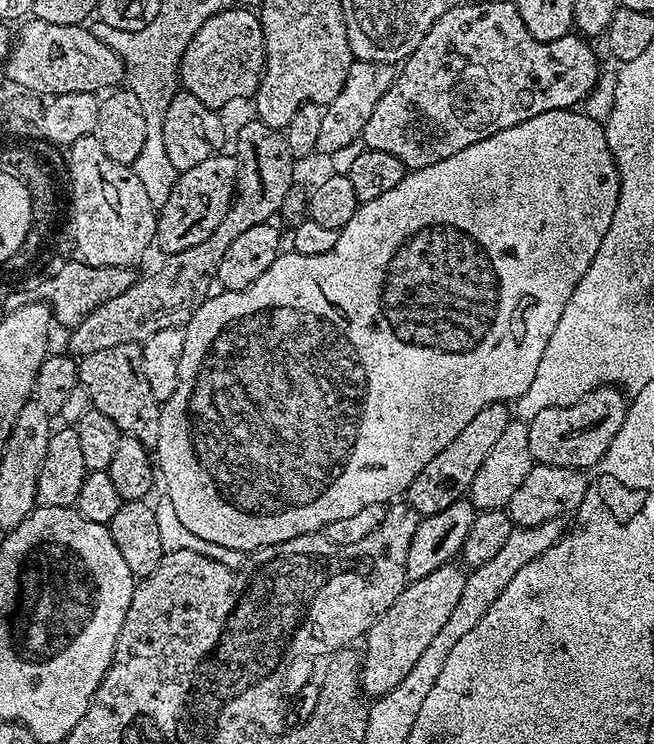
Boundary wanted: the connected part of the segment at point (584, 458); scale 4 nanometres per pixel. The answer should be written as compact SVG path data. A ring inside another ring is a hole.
M609 386L596 388L570 406L541 410L539 414L534 414L534 418L526 424L533 461L546 466L595 469L606 454L610 442L614 442L614 434L622 430L628 406L625 393L615 386Z

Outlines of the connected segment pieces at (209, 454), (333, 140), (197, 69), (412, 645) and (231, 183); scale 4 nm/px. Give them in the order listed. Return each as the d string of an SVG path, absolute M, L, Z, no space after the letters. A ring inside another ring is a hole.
M571 108L546 110L542 114L534 114L534 118L526 122L518 122L518 126L498 130L498 134L490 134L490 138L482 138L474 142L474 146L466 146L466 150L458 150L458 154L450 154L450 158L442 158L442 162L434 162L425 168L409 171L402 178L402 182L394 186L394 190L379 195L373 201L361 203L357 207L354 218L350 218L350 222L346 222L346 226L340 229L340 237L338 242L334 242L334 250L317 256L303 256L291 250L285 251L277 256L270 270L266 270L266 274L262 274L258 282L246 286L240 292L224 290L219 293L221 296L209 295L184 328L182 362L178 370L180 381L170 399L163 401L160 410L158 442L154 449L159 475L160 472L164 475L164 484L168 487L165 488L166 494L170 502L174 502L174 510L178 513L182 526L186 526L186 530L190 530L193 534L198 534L198 538L206 538L206 542L218 542L218 546L230 546L234 550L252 554L252 551L255 553L257 550L262 550L267 544L286 542L290 538L304 536L308 532L319 533L327 529L330 522L355 514L357 510L362 510L362 506L387 505L403 497L408 491L410 482L418 478L418 470L422 470L422 466L426 466L426 462L430 462L430 458L434 458L434 454L438 454L438 450L442 450L446 442L454 442L454 438L458 438L458 434L466 430L466 426L474 418L474 414L478 414L478 410L482 410L488 404L515 402L522 394L526 394L526 390L530 390L530 382L534 382L534 374L538 374L538 362L542 362L542 350L546 350L546 342L550 342L550 334L554 334L554 326L558 326L558 318L562 318L562 310L566 302L570 302L570 294L574 294L574 286L578 286L582 274L586 274L590 262L594 262L594 254L598 254L598 246L602 246L602 238L606 230L610 230L610 218L614 218L619 189L620 175L612 157L612 151L608 148L601 121L591 120L590 117L583 116L580 110Z
M355 59L347 75L346 83L334 102L328 104L322 113L322 126L318 135L317 151L330 156L339 148L350 144L354 139L359 138L364 133L366 122L370 120L370 115L374 108L378 106L382 95L396 80L397 69L391 63L382 60L357 60Z
M233 6L211 16L194 34L178 65L178 80L185 93L217 110L231 100L255 97L264 72L264 31L259 15L248 8ZM240 64L239 76L226 76L228 68Z
M456 562L438 566L438 570L430 570L428 576L405 583L394 606L390 606L386 614L379 616L368 627L362 640L364 652L360 661L360 687L369 697L385 696L394 690L394 686L398 686L398 682L402 682L402 678L406 678L406 674L410 674L422 650L430 646L434 634L446 626L446 618L450 618L454 606L458 606L458 598L462 598L467 577L468 572Z
M214 154L206 158L206 162L198 162L198 166L177 175L170 190L170 198L166 198L166 206L159 208L156 218L154 244L164 254L198 246L198 242L210 238L210 234L214 234L214 226L218 226L218 222L226 218L226 210L232 205L232 197L236 195L236 176L240 172L240 160L232 154L220 155L224 154Z

